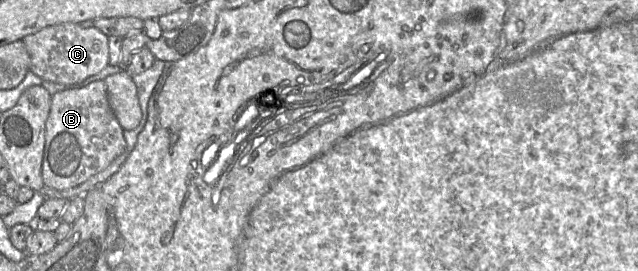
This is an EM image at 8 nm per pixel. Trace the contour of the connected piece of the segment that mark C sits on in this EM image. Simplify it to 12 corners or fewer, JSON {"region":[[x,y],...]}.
{"region":[[48,26],[24,37],[30,70],[67,85],[109,64],[94,26]]}

